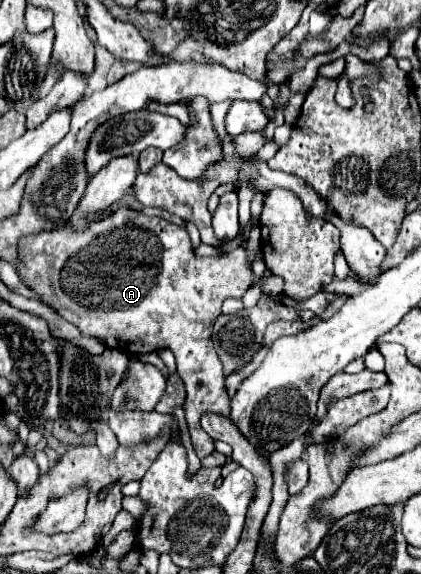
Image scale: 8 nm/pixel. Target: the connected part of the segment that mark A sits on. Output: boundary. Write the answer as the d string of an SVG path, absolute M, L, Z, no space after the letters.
M120 207L100 221L90 221L82 231L74 231L64 225L60 229L20 239L20 259L22 265L18 267L18 273L22 281L40 293L58 315L74 323L82 335L98 337L108 349L116 349L126 355L152 353L164 347L174 353L177 372L188 391L184 411L194 451L200 459L210 455L214 451L214 443L200 427L200 417L204 413L218 413L230 421L230 399L224 387L222 363L210 341L212 325L220 315L220 307L226 297L240 299L244 291L258 281L248 267L246 251L236 249L218 259L196 259L190 237L182 227L160 217L148 217L130 207Z

